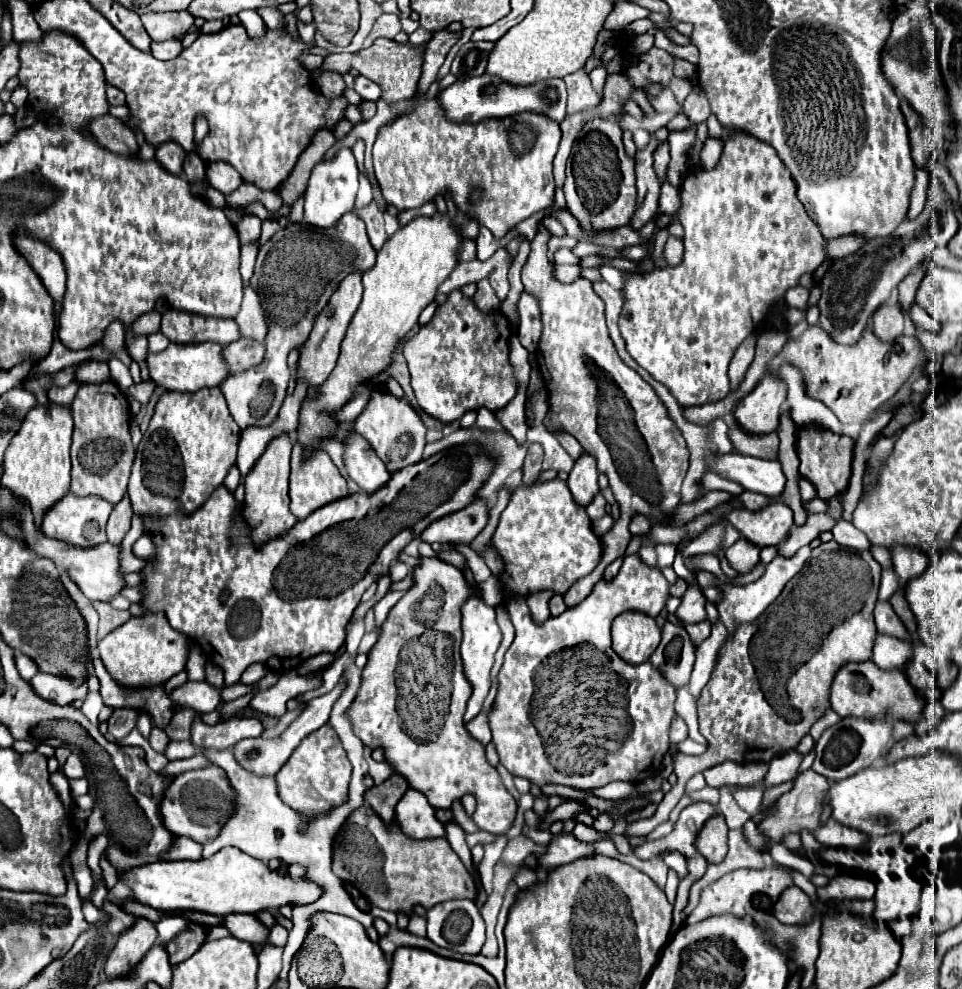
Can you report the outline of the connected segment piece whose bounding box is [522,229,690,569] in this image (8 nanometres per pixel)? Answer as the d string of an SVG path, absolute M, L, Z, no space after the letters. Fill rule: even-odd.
M546 229L538 231L534 241L530 243L532 251L530 251L528 261L522 269L524 291L538 299L540 313L542 313L542 325L544 325L544 331L542 331L542 337L540 337L540 343L538 343L538 351L536 351L538 367L540 367L542 379L544 379L548 395L550 395L548 397L550 409L548 409L548 415L544 417L544 425L546 425L548 431L566 429L568 433L572 433L580 441L580 445L596 457L598 469L608 475L610 487L614 491L616 501L620 503L622 513L620 513L618 523L602 537L604 557L600 561L600 569L606 569L608 563L612 563L614 559L624 555L624 549L630 541L630 531L626 531L626 529L628 529L628 523L630 523L634 513L644 513L648 519L658 521L658 523L664 521L660 517L672 515L674 507L680 501L680 485L682 485L682 479L688 471L690 451L686 447L686 441L684 441L682 433L672 423L664 403L654 393L654 389L634 369L626 367L622 363L622 359L618 357L618 353L614 349L614 343L612 343L612 339L608 335L608 329L606 329L602 299L594 293L592 281L578 279L574 283L558 283L558 279L554 277L554 263L546 255L548 237L550 237L550 233ZM638 421L642 421L646 427L638 429L636 427Z

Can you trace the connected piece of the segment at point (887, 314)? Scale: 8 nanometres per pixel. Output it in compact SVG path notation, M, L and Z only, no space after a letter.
M880 305L874 313L874 333L884 339L896 339L904 331L904 311L900 305Z

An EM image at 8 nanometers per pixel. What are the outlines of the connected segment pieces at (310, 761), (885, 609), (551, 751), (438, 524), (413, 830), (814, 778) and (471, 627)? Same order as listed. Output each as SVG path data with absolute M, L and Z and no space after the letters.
M320 727L302 739L298 749L290 755L286 765L278 771L278 795L290 807L310 815L316 811L328 811L330 807L342 803L346 799L348 781L350 781L352 765L338 741L338 735L328 727Z
M876 601L876 609L874 609L874 617L876 617L876 627L880 633L890 633L894 637L900 639L908 639L908 631L902 625L902 621L898 619L898 615L894 613L892 605L888 601Z
M638 553L634 555L626 555L624 557L624 563L620 567L620 573L612 579L612 581L606 581L606 579L600 579L592 593L576 607L572 609L566 609L562 615L558 617L550 617L544 625L536 625L530 617L530 611L528 607L524 605L524 599L510 599L506 601L506 609L510 613L510 619L512 619L512 625L516 629L516 639L514 643L510 645L510 649L506 651L506 659L504 659L504 665L498 673L498 693L496 693L496 699L494 699L494 705L492 705L492 711L488 713L488 725L490 725L490 731L492 731L492 743L498 751L498 757L500 757L500 763L512 773L512 775L520 775L520 777L526 777L530 779L532 783L536 785L544 785L544 783L560 783L560 785L570 785L570 787L576 787L576 789L596 789L596 787L602 787L610 781L630 781L630 783L642 783L644 779L652 777L652 775L658 775L660 769L662 769L662 759L670 747L668 743L668 727L670 727L670 721L672 717L676 715L674 713L674 699L676 699L676 693L674 693L674 687L658 673L658 671L634 671L634 665L622 661L610 647L610 627L612 627L612 621L624 613L624 611L640 611L644 615L650 615L650 617L658 617L660 611L666 607L666 601L670 597L670 583L666 581L666 577L662 575L662 571L658 567L650 567L642 561L642 557Z
M476 499L466 509L460 509L458 513L450 513L438 521L434 521L420 539L428 543L462 543L470 545L476 535L486 527L490 519L490 511L486 507L484 499Z
M408 789L396 805L396 821L402 831L414 839L446 837L444 825L436 819L432 805L426 801L424 793Z
M806 769L802 773L798 773L798 777L794 779L794 787L784 793L774 809L772 809L772 815L766 817L762 823L760 823L760 829L776 843L782 841L782 837L786 833L798 833L800 829L810 829L810 831L816 831L816 827L820 825L820 813L822 813L822 795L828 787L828 779L814 773L812 769Z
M470 593L470 597L466 599L466 603L462 605L462 631L464 631L464 639L462 639L462 661L464 661L464 673L468 677L468 681L474 687L474 693L468 701L468 709L466 709L466 717L464 721L472 721L484 703L484 697L490 691L490 669L494 665L494 653L502 641L502 633L498 629L496 623L496 611L492 607L488 607L482 599L478 599L474 593Z

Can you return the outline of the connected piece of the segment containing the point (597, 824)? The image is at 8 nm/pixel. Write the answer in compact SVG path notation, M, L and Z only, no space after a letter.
M602 813L594 821L592 827L600 832L609 832L615 825L609 814Z

